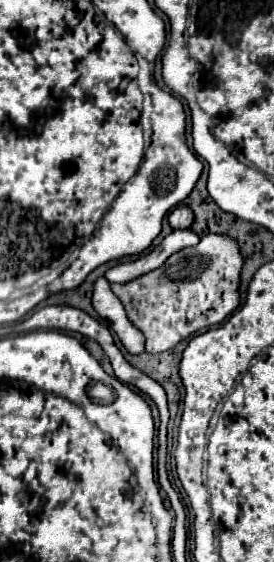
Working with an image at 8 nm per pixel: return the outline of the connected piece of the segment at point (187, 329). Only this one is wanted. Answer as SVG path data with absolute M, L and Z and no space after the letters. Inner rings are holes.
M206 233L198 245L174 253L162 269L154 269L128 283L112 283L112 291L124 303L128 319L144 333L146 351L154 353L152 347L160 347L156 353L162 353L176 347L182 339L222 323L236 311L240 305L242 261L240 247L232 237ZM166 321L170 321L170 327L166 327ZM166 337L170 341L166 341Z

